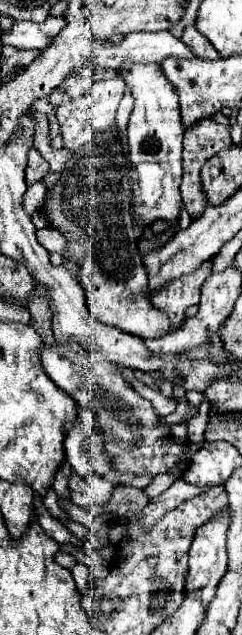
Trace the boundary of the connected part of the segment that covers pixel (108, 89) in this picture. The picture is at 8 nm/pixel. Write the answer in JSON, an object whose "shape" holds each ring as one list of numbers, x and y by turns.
{"shape":[[121,77,105,79,105,81,95,81,91,91,85,93,83,97,57,107,57,119,61,125,63,141,67,149,81,149,85,147,97,133,113,133,115,131,115,113,119,107,119,101,123,99,125,93,125,81]]}

